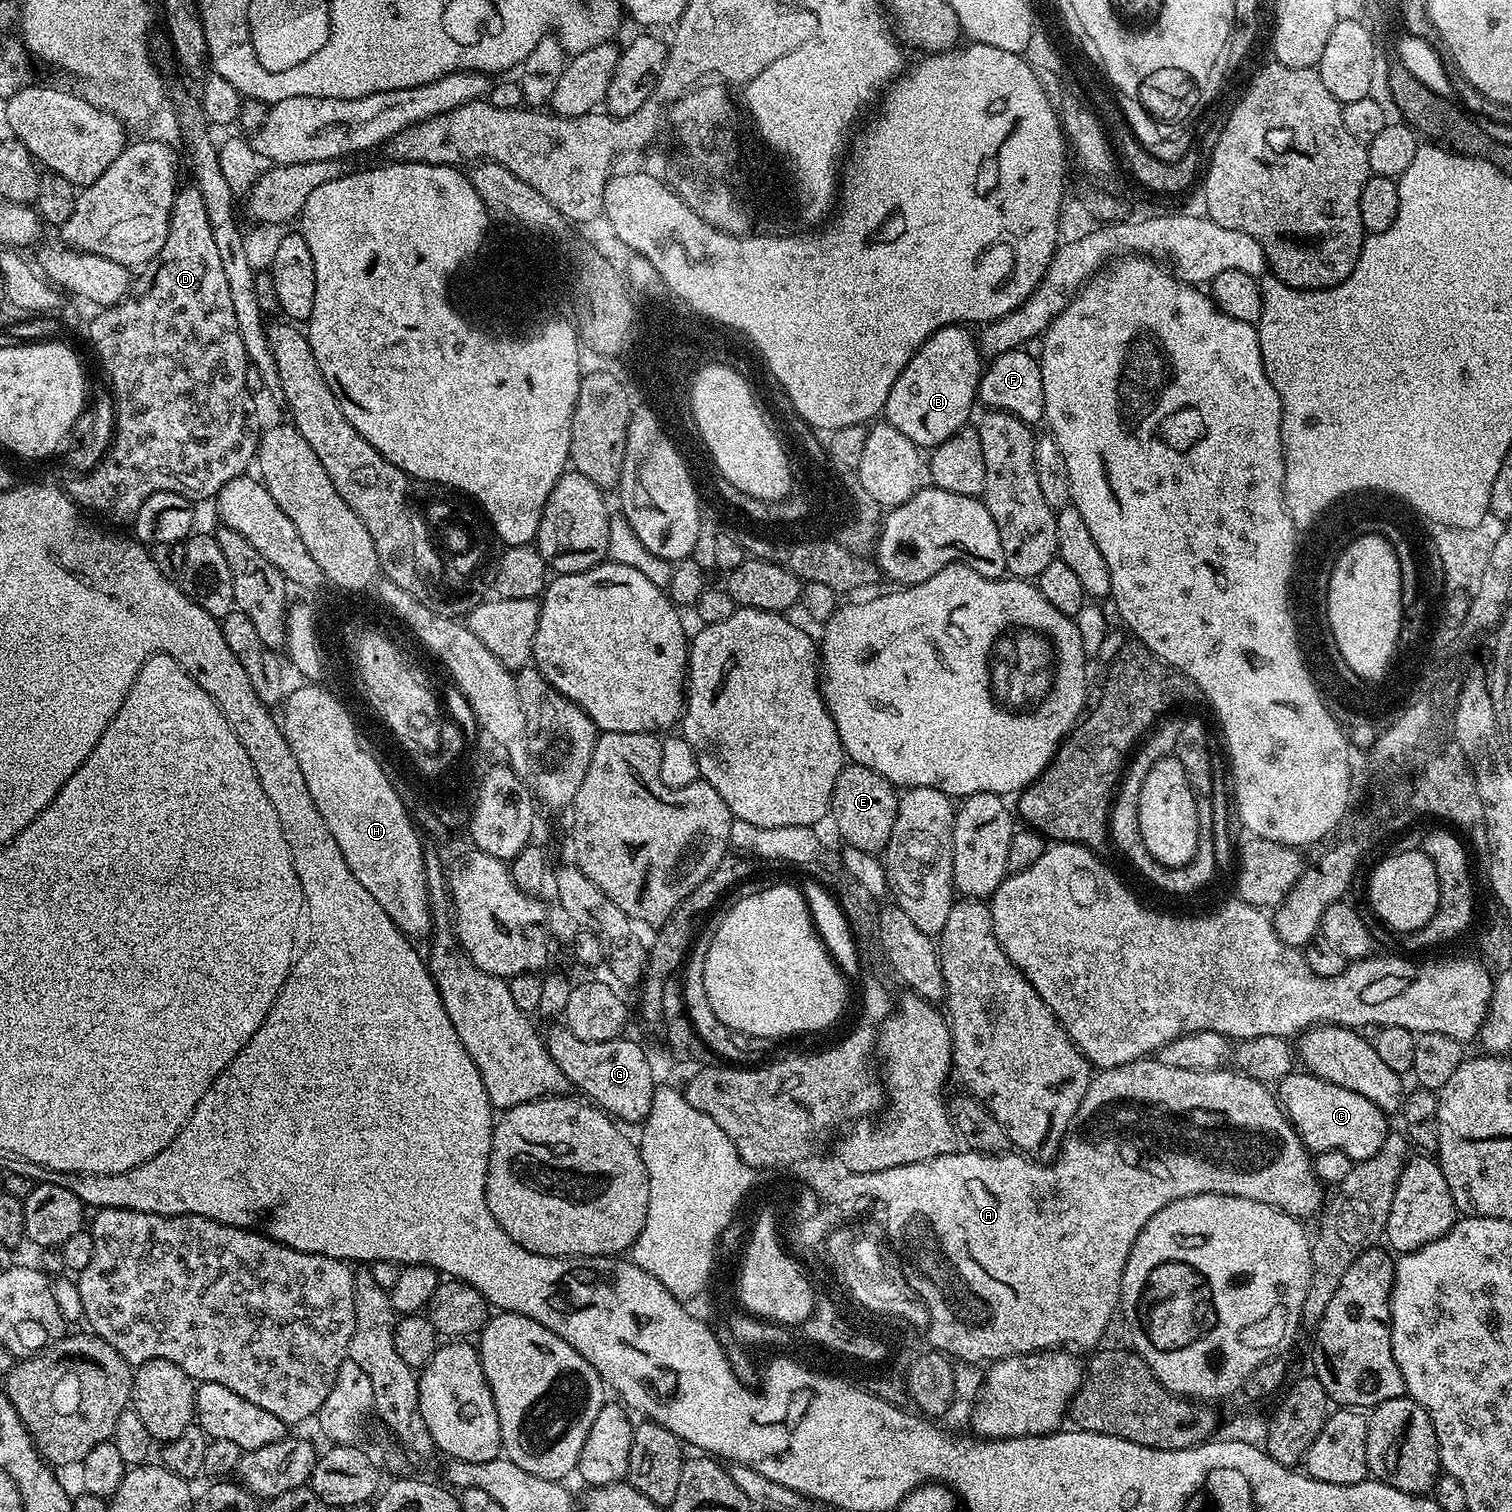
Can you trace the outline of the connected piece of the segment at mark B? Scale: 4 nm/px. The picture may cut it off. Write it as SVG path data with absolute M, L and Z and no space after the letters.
M949 326L927 340L906 362L902 374L890 386L883 419L898 434L910 438L917 448L931 450L969 423L972 407L978 404L982 353L975 335L964 326Z

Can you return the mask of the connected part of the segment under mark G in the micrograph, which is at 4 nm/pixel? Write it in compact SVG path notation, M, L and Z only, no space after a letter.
M557 1026L552 1033L547 1033L546 1043L550 1057L554 1058L562 1074L566 1074L569 1085L577 1088L577 1093L583 1094L617 1121L639 1125L650 1114L650 1102L658 1081L652 1077L652 1064L647 1054L628 1039L582 1042L582 1038L577 1038L570 1029Z

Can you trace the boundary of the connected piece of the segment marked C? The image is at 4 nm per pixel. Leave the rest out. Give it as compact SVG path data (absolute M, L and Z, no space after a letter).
M1293 1070L1280 1080L1278 1099L1300 1141L1312 1154L1338 1150L1353 1162L1364 1160L1378 1151L1390 1131L1389 1117L1370 1098L1362 1098L1362 1094L1346 1090L1346 1086L1334 1086L1334 1082L1326 1082L1310 1072Z

